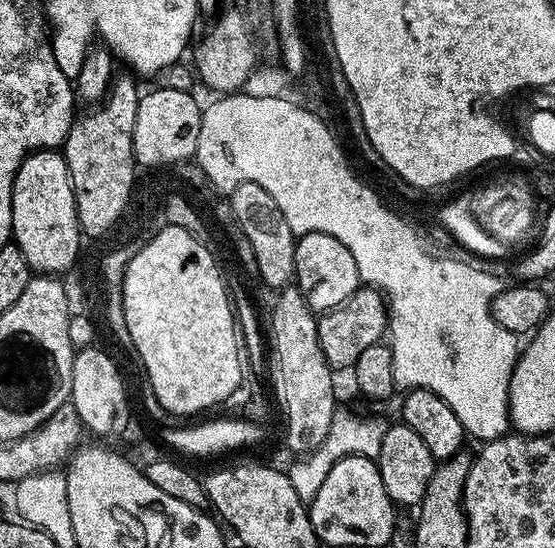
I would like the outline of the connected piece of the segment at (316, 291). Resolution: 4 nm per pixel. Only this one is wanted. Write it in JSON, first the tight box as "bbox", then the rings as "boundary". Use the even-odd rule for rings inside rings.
{"bbox":[294,232,360,312],"boundary":[[[324,232],[301,235],[295,241],[294,255],[296,256],[294,269],[296,285],[311,310],[315,312],[335,310],[340,304],[347,302],[360,288],[356,260],[352,252],[348,252],[348,248],[344,248],[344,244],[336,240],[336,236],[328,236]]]}

